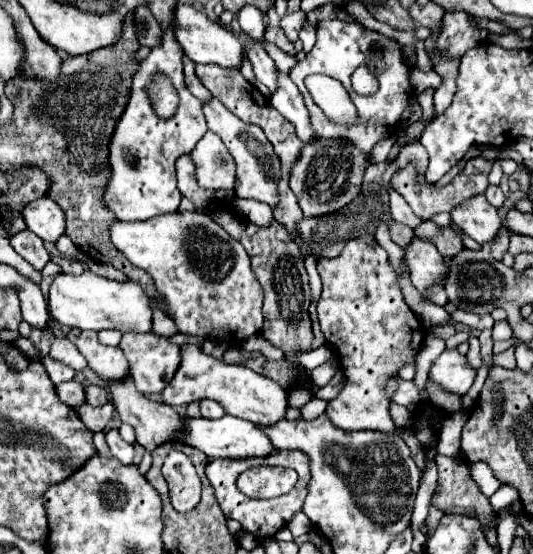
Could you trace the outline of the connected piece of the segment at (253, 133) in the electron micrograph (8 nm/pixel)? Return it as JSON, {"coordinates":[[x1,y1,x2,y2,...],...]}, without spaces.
{"coordinates":[[211,98,203,102,203,114,207,120,207,126,211,132,215,132,223,144,227,146,229,154,233,156,237,164,237,184,235,184,235,194,239,198,255,198,261,202,267,202,269,206,275,206,279,202,277,198,277,180,281,176,281,166,279,158,273,152,271,142,263,134,259,126,251,126,241,122,235,114,231,114,217,98]]}

